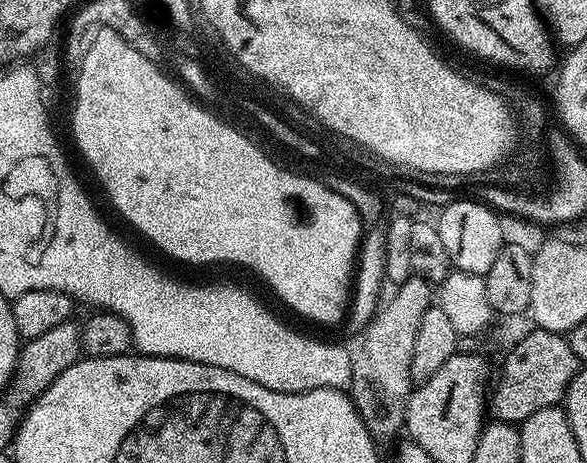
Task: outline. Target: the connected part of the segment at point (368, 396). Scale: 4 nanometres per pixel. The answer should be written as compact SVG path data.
M412 275L394 292L391 298L387 297L379 305L367 328L362 331L363 342L360 343L359 350L354 350L351 358L353 375L349 396L365 427L379 443L394 442L395 432L404 428L407 398L411 396L413 388L413 342L417 339L417 327L421 327L421 315L425 315L425 311L433 305L432 286L421 277Z

